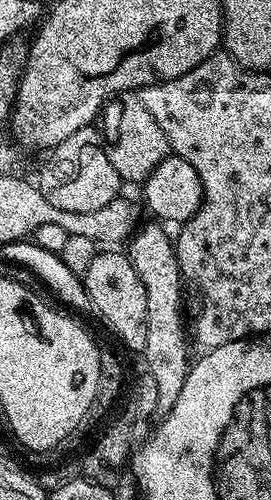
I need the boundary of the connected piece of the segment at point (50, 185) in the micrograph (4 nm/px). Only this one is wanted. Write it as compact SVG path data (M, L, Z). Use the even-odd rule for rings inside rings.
M92 126L77 130L77 134L69 134L65 142L50 149L48 156L51 157L44 162L37 179L37 186L41 194L45 194L45 202L49 202L49 206L57 206L57 210L88 212L120 199L121 181L117 170L113 170L110 151L97 129Z

